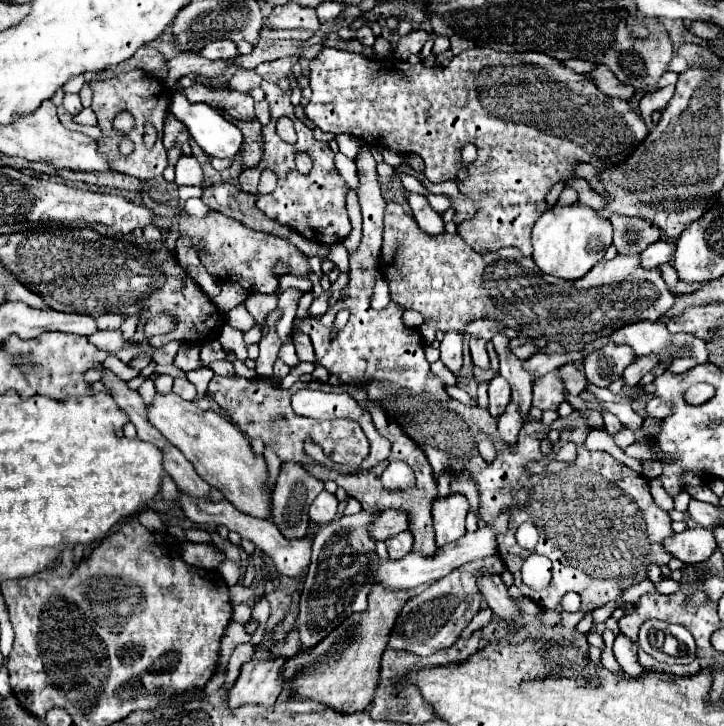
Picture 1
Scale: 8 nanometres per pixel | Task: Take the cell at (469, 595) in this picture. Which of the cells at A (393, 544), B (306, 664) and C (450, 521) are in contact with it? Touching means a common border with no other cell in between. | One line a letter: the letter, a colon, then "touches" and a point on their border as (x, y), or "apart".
A: apart
B: touches (394, 624)
C: apart

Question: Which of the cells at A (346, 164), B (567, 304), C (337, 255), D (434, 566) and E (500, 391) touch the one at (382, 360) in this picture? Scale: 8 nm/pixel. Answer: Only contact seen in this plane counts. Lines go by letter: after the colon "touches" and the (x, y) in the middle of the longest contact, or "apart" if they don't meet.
A: touches (357, 174)
B: touches (382, 235)
C: touches (349, 264)
D: touches (498, 513)
E: touches (491, 415)

